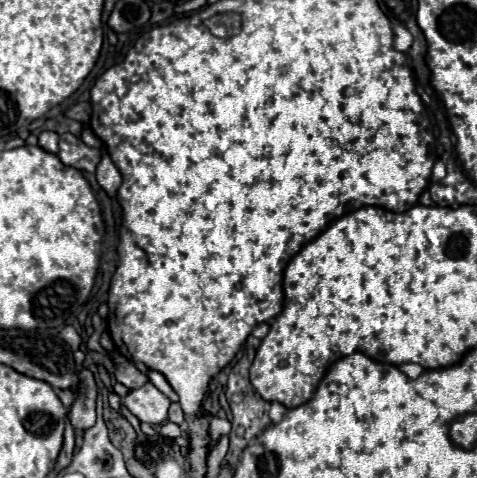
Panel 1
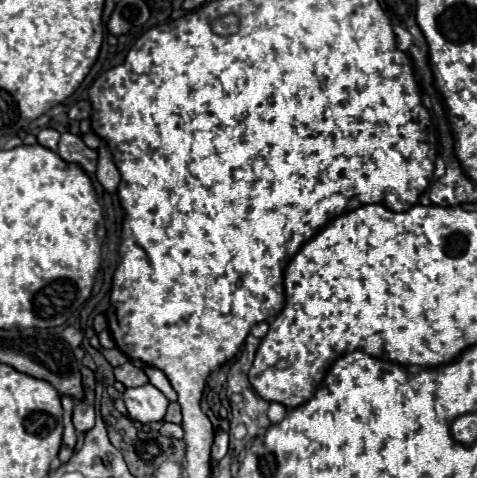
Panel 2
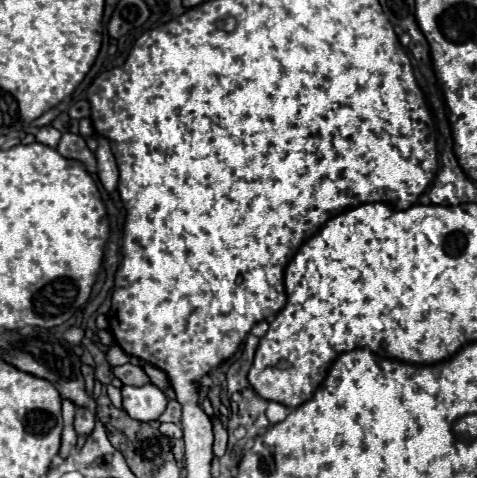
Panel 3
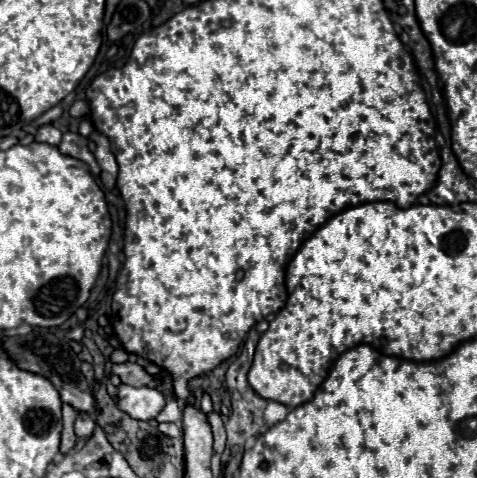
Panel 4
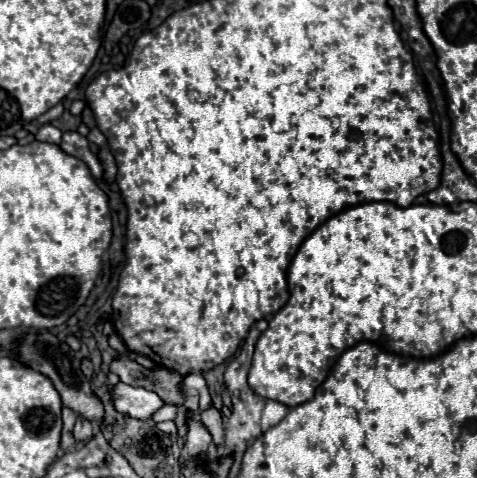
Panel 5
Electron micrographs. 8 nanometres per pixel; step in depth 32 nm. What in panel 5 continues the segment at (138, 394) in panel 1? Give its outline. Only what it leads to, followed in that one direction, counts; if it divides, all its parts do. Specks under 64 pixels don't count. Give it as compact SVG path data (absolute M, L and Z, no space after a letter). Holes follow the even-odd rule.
M122 382L116 384L110 394L118 412L128 414L138 420L152 418L154 412L158 412L164 406L164 400L156 392L146 390L146 388L134 388Z

